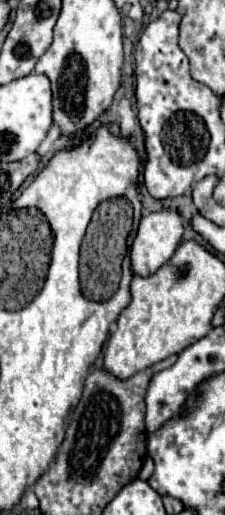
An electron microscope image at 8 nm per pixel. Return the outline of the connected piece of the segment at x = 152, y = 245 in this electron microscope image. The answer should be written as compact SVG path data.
M157 211L141 217L131 245L133 275L147 277L167 263L183 235L183 221L177 211Z

